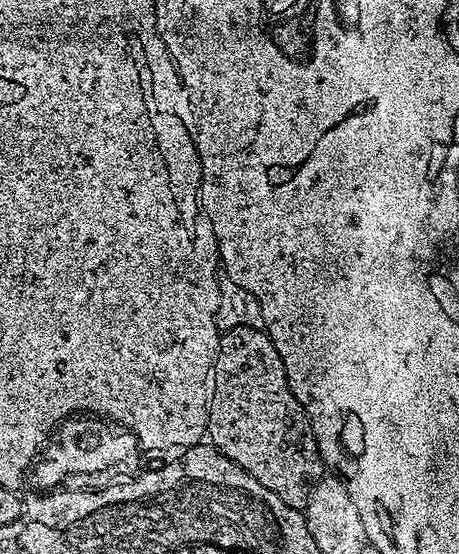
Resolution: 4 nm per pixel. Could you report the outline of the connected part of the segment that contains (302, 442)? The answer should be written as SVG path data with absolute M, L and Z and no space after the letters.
M240 326L224 331L217 344L217 361L211 382L208 441L220 454L239 464L243 472L255 476L255 480L259 480L263 488L275 492L275 496L279 496L283 504L287 504L292 510L304 511L315 484L319 484L327 467L321 458L319 444L315 440L305 409L289 390L283 360L264 329Z

